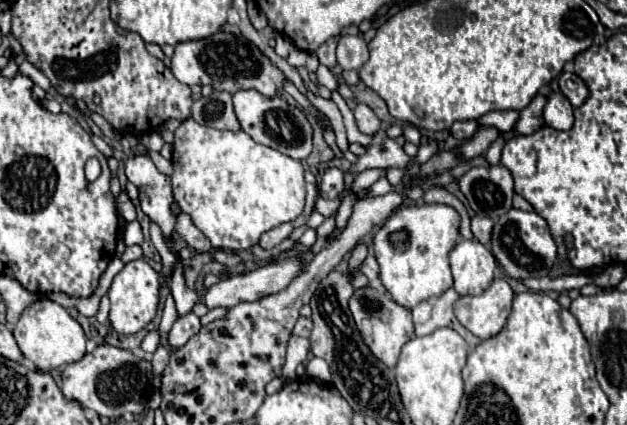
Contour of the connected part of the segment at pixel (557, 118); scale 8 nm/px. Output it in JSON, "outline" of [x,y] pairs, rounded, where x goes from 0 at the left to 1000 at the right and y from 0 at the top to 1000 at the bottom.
{"outline":[[[880,219],[868,252],[868,289],[890,308],[906,308],[915,289],[912,247],[896,219]]]}

